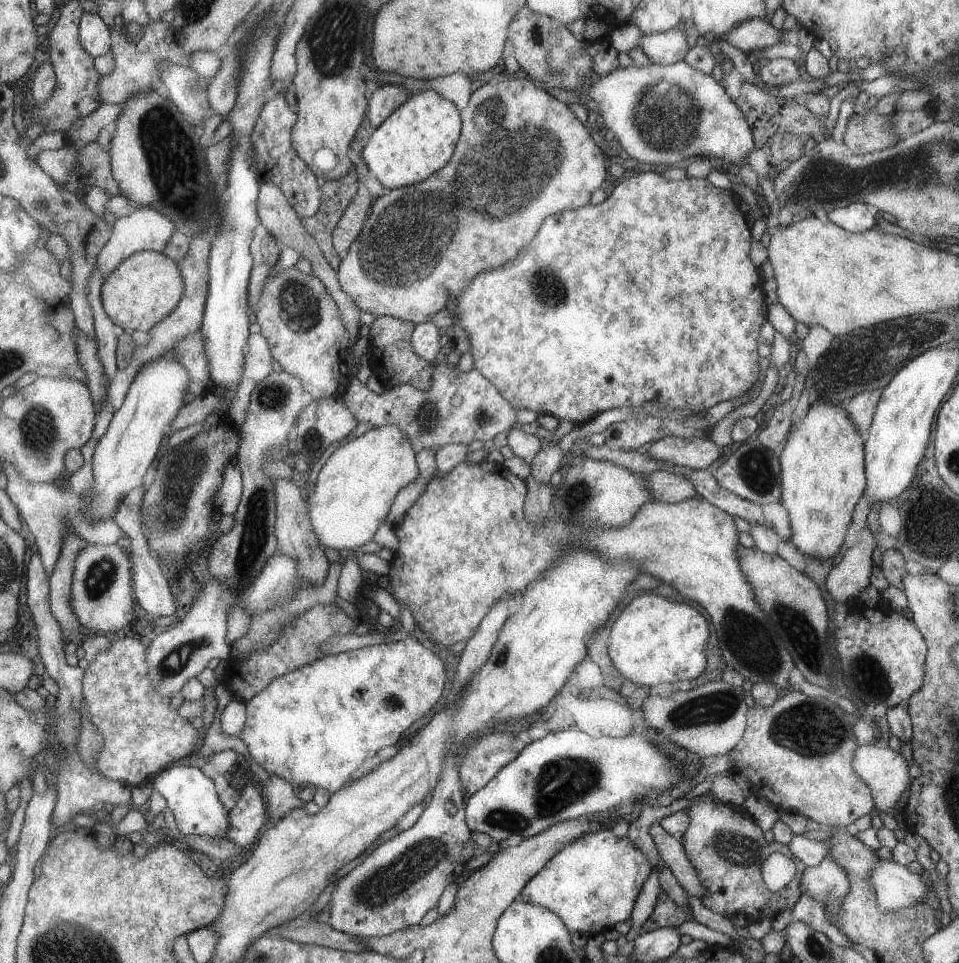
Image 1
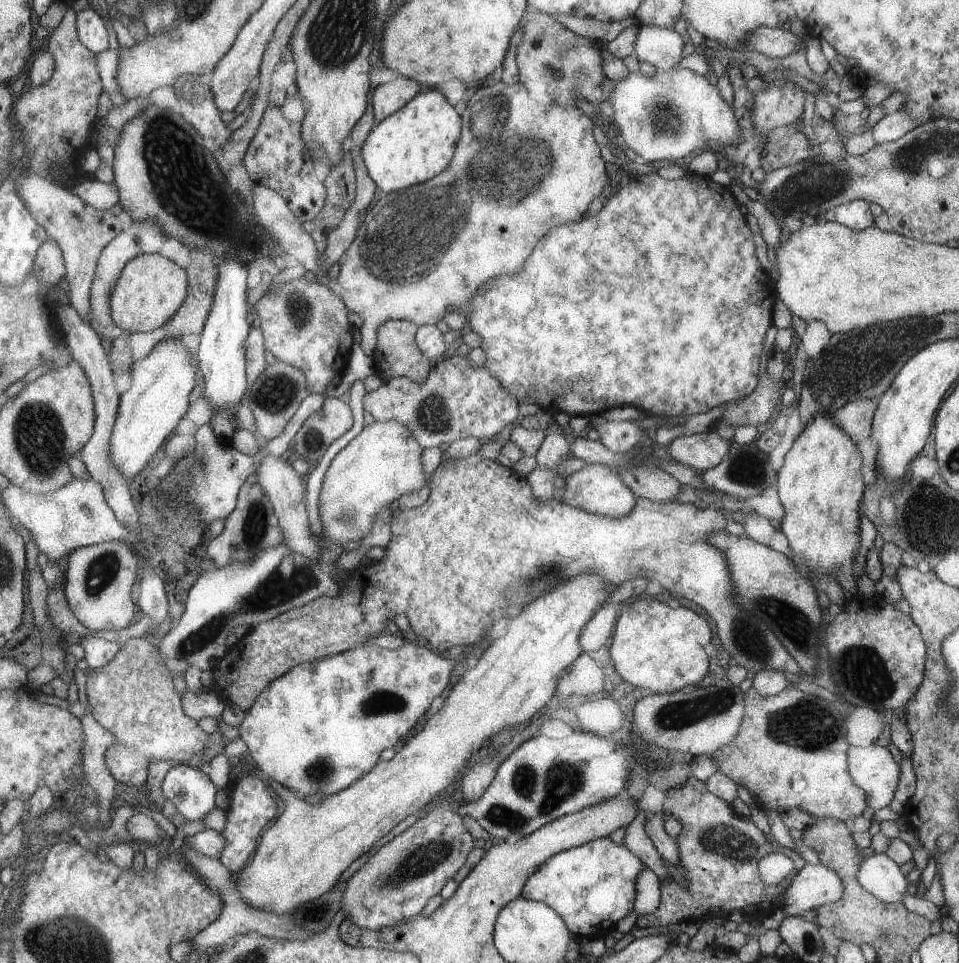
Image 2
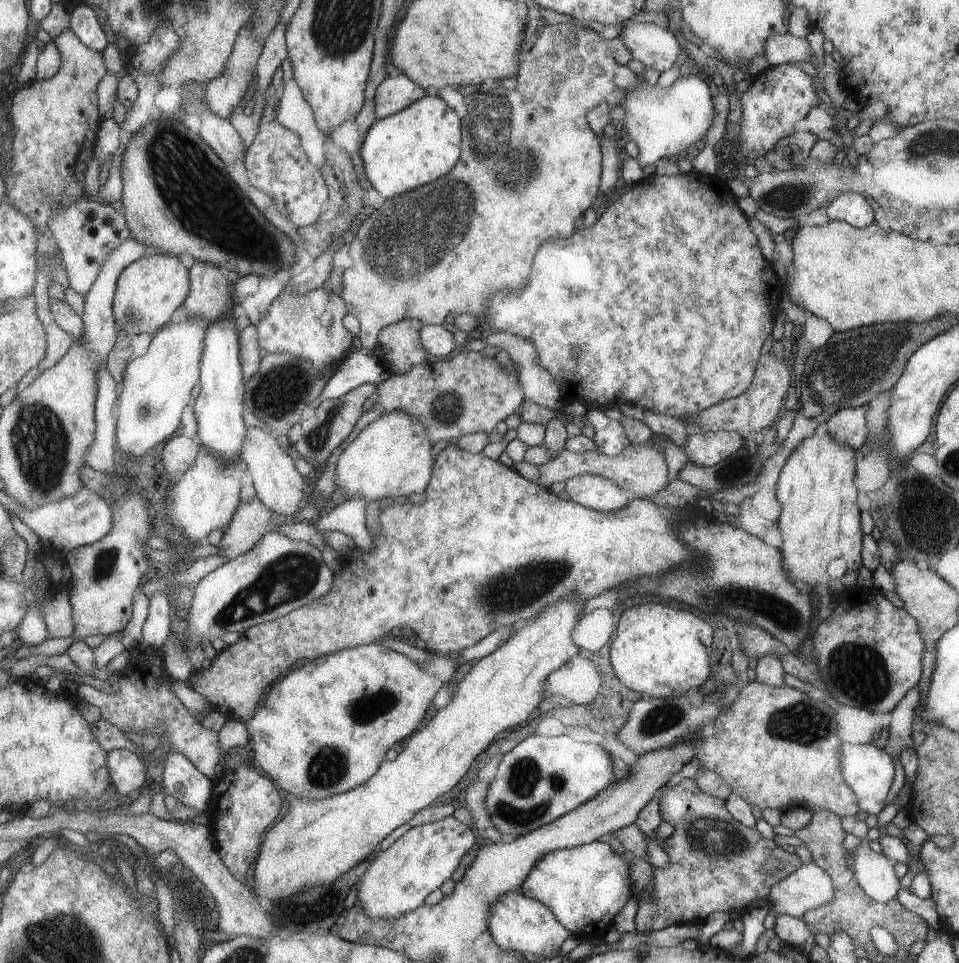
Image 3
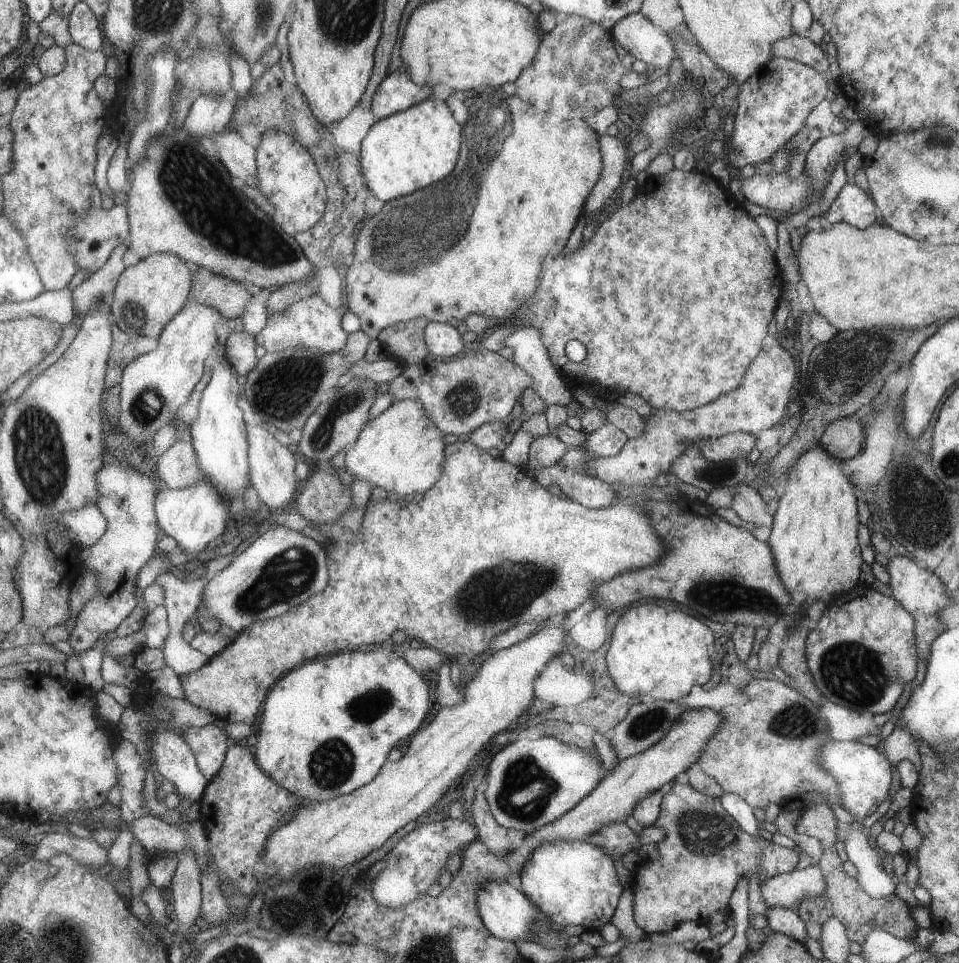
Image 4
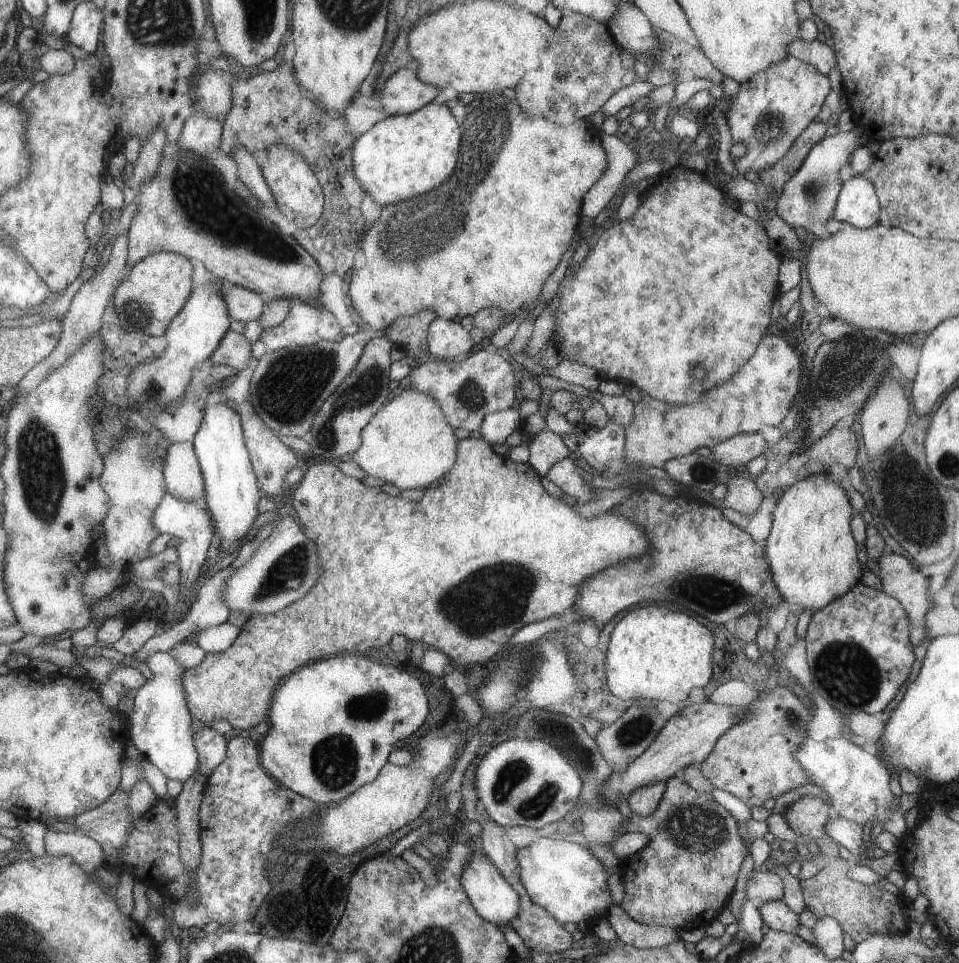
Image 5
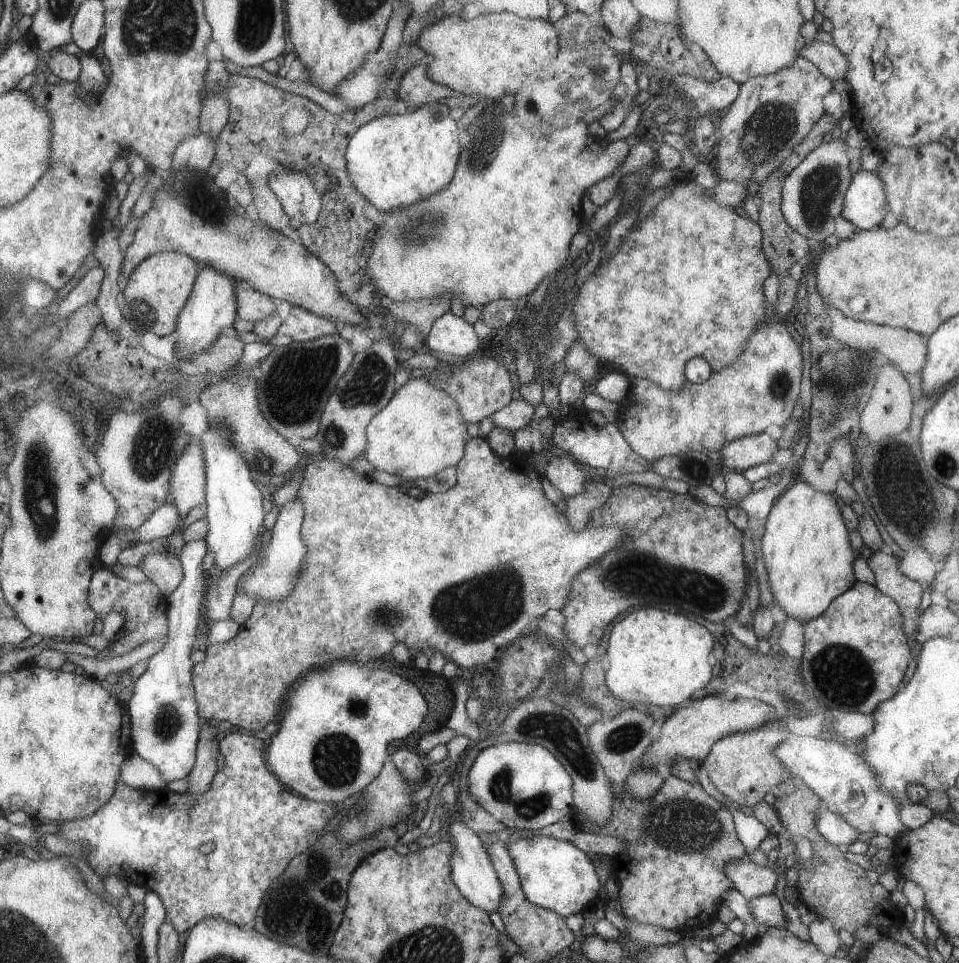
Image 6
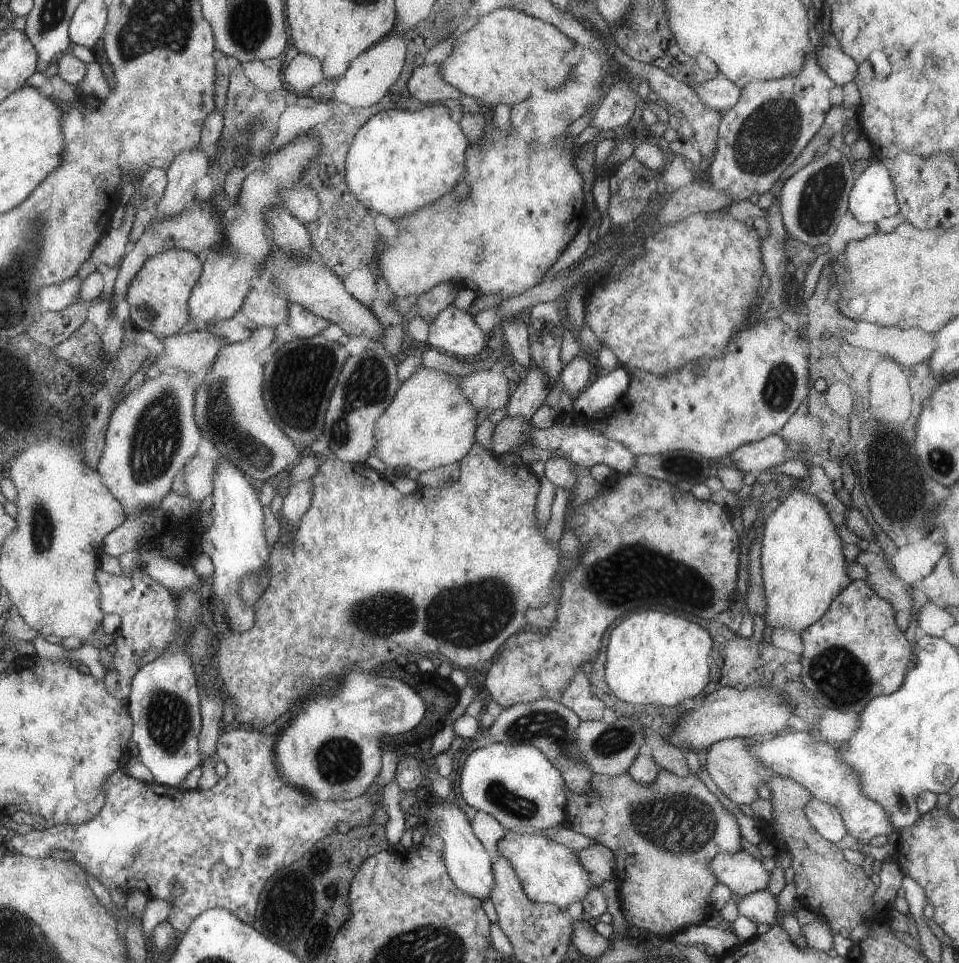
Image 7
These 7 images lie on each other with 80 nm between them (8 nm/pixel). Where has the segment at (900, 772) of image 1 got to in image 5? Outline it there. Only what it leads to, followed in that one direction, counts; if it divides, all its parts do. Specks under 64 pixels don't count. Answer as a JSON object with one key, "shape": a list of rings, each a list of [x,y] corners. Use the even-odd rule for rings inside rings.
{"shape":[[[847,736],[823,741],[807,737],[793,752],[793,760],[797,760],[799,766],[807,770],[805,774],[809,776],[811,785],[816,784],[825,792],[832,814],[836,817],[861,824],[863,827],[865,822],[873,822],[877,812],[887,810],[889,802],[897,802],[889,792],[890,774],[887,766],[875,756],[863,752],[859,746],[850,742]]]}

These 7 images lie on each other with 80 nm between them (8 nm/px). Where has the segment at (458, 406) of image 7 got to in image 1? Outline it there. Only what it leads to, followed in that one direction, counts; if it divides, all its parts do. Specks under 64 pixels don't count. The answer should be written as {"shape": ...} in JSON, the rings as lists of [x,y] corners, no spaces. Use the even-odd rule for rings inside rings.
{"shape":[[[395,425],[372,427],[337,447],[322,462],[306,509],[316,543],[343,555],[372,539],[395,494],[417,480],[417,464],[409,438]]]}

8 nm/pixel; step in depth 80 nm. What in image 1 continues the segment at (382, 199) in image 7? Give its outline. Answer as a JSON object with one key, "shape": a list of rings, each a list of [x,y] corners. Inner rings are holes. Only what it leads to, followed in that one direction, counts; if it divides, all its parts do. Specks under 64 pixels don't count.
{"shape":[[[432,89],[415,96],[411,94],[369,136],[362,148],[362,159],[366,167],[386,190],[424,181],[447,165],[455,152],[461,128],[459,115],[453,103]]]}

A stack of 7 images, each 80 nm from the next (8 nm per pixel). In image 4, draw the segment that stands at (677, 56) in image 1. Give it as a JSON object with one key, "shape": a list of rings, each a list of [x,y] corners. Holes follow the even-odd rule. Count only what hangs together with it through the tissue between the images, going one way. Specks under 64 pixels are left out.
{"shape":[[[639,12],[621,18],[611,28],[609,36],[629,52],[634,60],[645,65],[667,67],[673,58],[671,38]]]}

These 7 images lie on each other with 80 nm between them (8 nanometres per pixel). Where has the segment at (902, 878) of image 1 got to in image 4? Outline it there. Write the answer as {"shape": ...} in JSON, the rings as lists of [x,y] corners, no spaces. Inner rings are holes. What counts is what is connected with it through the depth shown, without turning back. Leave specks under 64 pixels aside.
{"shape":[[[854,821],[847,826],[847,834],[843,836],[845,854],[855,868],[855,880],[869,898],[885,898],[893,894],[891,877],[883,870],[880,856],[871,846],[867,838],[861,834],[861,822]]]}

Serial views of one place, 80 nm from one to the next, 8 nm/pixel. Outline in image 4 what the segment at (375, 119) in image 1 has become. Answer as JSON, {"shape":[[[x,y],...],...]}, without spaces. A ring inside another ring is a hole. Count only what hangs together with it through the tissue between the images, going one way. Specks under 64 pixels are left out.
{"shape":[[[399,69],[387,74],[371,98],[371,110],[376,120],[403,112],[430,98],[431,87],[417,86],[407,70]]]}

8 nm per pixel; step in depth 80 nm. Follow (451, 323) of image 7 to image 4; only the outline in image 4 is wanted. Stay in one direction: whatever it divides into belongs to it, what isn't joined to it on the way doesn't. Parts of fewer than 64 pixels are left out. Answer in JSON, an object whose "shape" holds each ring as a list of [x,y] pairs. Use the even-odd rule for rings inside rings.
{"shape":[[[428,322],[423,328],[423,340],[428,347],[429,358],[449,358],[463,348],[461,334],[449,323]]]}

